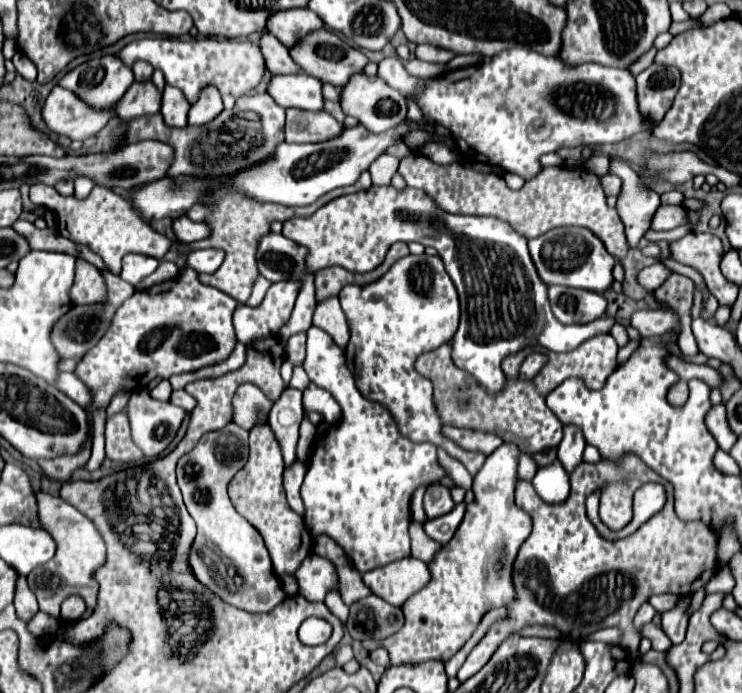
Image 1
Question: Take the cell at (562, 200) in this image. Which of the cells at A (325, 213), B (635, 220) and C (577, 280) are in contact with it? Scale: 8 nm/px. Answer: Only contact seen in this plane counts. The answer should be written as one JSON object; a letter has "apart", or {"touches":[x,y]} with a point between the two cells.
{"A":{"touches":[467,214]},"B":{"touches":[623,226]},"C":{"touches":[585,228]}}

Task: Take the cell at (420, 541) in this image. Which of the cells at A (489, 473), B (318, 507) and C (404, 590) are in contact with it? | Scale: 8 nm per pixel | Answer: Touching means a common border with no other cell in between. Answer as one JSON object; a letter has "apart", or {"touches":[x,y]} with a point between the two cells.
{"A":{"touches":[434,554]},"B":{"touches":[409,537]},"C":{"touches":[418,559]}}

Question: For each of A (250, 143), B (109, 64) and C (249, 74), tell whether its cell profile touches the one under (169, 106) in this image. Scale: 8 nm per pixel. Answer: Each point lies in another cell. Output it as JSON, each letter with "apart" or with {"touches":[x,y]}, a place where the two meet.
{"A":{"touches":[167,124]},"B":"apart","C":{"touches":[179,90]}}

